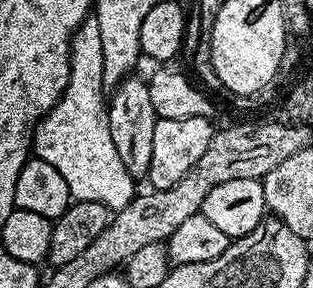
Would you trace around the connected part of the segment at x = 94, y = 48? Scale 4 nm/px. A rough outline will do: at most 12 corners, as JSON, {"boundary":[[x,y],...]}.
{"boundary":[[73,32],[69,80],[31,151],[74,200],[116,213],[135,181],[111,141],[103,44]]}

